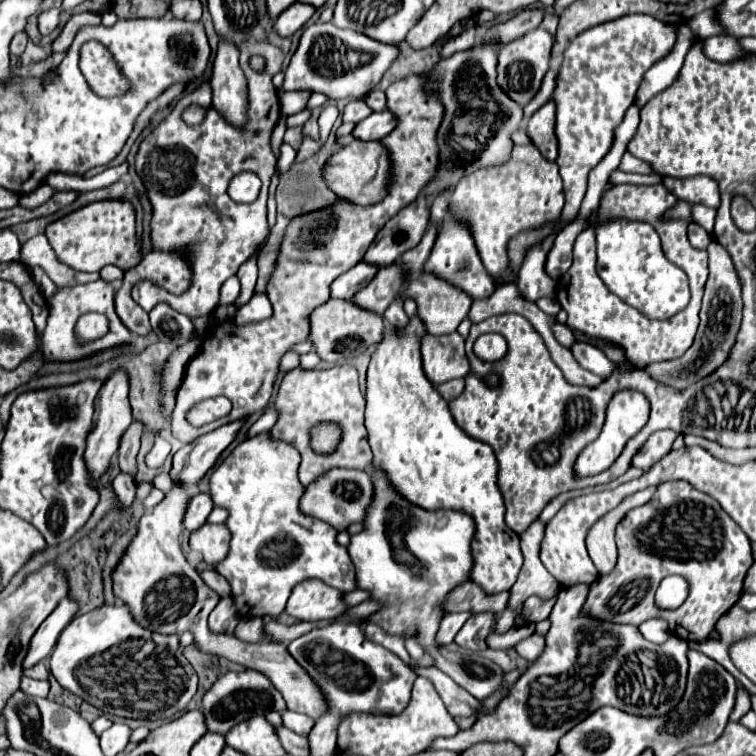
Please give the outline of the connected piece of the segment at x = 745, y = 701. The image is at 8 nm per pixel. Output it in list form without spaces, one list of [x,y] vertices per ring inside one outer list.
[[[742,687],[738,688],[736,701],[729,722],[737,722],[751,709],[750,694]]]

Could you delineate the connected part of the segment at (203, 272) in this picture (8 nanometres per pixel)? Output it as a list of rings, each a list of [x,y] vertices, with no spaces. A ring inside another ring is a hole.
[[[244,43],[244,47],[240,49],[240,65],[242,65],[242,69],[246,73],[246,79],[248,79],[248,99],[250,99],[250,121],[248,121],[248,127],[244,127],[240,131],[228,127],[228,123],[224,123],[222,115],[218,111],[214,111],[214,107],[212,107],[210,83],[202,83],[202,85],[198,85],[198,89],[194,89],[192,93],[182,97],[176,103],[174,111],[166,117],[166,121],[162,121],[142,141],[142,145],[138,149],[138,155],[136,155],[136,171],[142,177],[142,181],[146,181],[148,197],[150,197],[150,203],[154,207],[152,235],[150,235],[152,237],[152,245],[154,245],[154,249],[164,249],[164,251],[168,251],[168,247],[188,247],[188,251],[192,251],[192,257],[196,257],[196,259],[192,259],[192,263],[196,263],[194,283],[180,297],[170,295],[166,289],[162,289],[160,285],[154,285],[148,279],[138,281],[138,284],[132,289],[132,299],[144,311],[154,309],[158,303],[166,303],[174,311],[178,311],[178,313],[182,313],[182,315],[186,315],[190,319],[206,317],[206,315],[210,315],[218,307],[222,283],[228,277],[236,275],[236,271],[238,271],[238,267],[242,263],[246,263],[250,257],[260,253],[262,243],[270,235],[268,219],[266,219],[266,201],[268,201],[270,177],[272,177],[272,173],[276,169],[276,159],[274,159],[274,153],[270,149],[270,135],[272,135],[272,129],[276,127],[276,123],[280,119],[280,101],[278,101],[276,87],[272,85],[272,77],[282,69],[282,63],[284,63],[284,53],[276,45],[270,45],[270,43]],[[256,55],[264,59],[264,69],[260,69],[260,71],[254,71],[250,67],[250,59],[256,57]],[[190,105],[206,107],[206,117],[204,117],[202,123],[188,125],[182,119],[184,109],[190,107]],[[240,171],[252,171],[262,181],[260,195],[258,195],[258,199],[254,203],[236,203],[226,193],[230,179],[234,175],[238,175]]]

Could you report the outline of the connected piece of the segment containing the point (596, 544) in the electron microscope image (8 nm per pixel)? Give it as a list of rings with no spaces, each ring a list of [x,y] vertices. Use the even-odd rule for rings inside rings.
[[[648,487],[644,491],[638,491],[630,497],[626,497],[616,509],[612,509],[608,515],[604,515],[604,519],[600,519],[600,523],[596,523],[596,527],[592,527],[592,531],[588,533],[588,539],[586,539],[588,555],[600,575],[608,575],[616,565],[616,557],[618,557],[616,543],[614,543],[616,525],[622,521],[622,517],[630,509],[648,503],[654,493],[656,493],[656,487]]]

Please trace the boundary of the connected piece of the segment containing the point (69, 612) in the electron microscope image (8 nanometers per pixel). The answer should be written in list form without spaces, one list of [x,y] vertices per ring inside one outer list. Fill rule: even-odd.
[[[70,597],[62,599],[60,605],[44,619],[44,623],[38,627],[38,631],[30,639],[30,647],[22,661],[22,669],[28,669],[30,665],[44,659],[48,653],[52,653],[52,649],[58,641],[58,635],[72,621],[74,613],[76,613],[76,601],[72,601]]]

